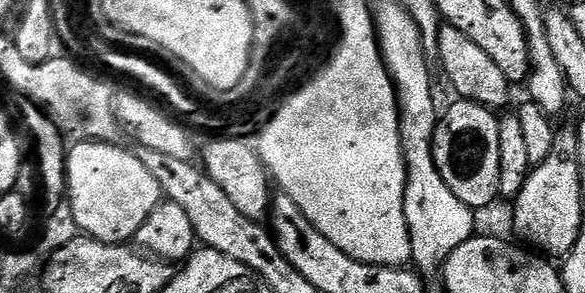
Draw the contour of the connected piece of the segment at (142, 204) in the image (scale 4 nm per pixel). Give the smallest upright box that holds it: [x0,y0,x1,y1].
[66,142,162,244]

